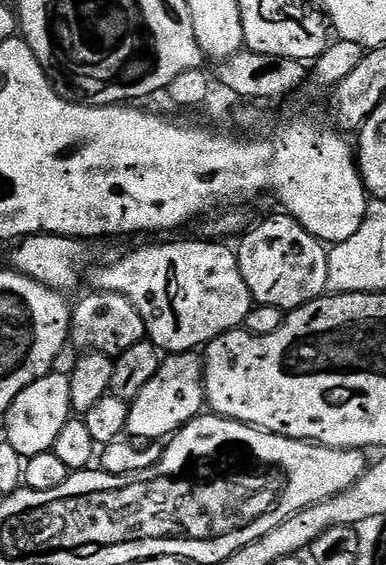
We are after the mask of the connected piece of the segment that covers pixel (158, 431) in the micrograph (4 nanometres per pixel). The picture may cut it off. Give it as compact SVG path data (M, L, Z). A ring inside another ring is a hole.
M200 353L169 354L162 357L159 372L151 376L147 388L129 403L125 434L133 440L168 439L206 409L205 368Z

